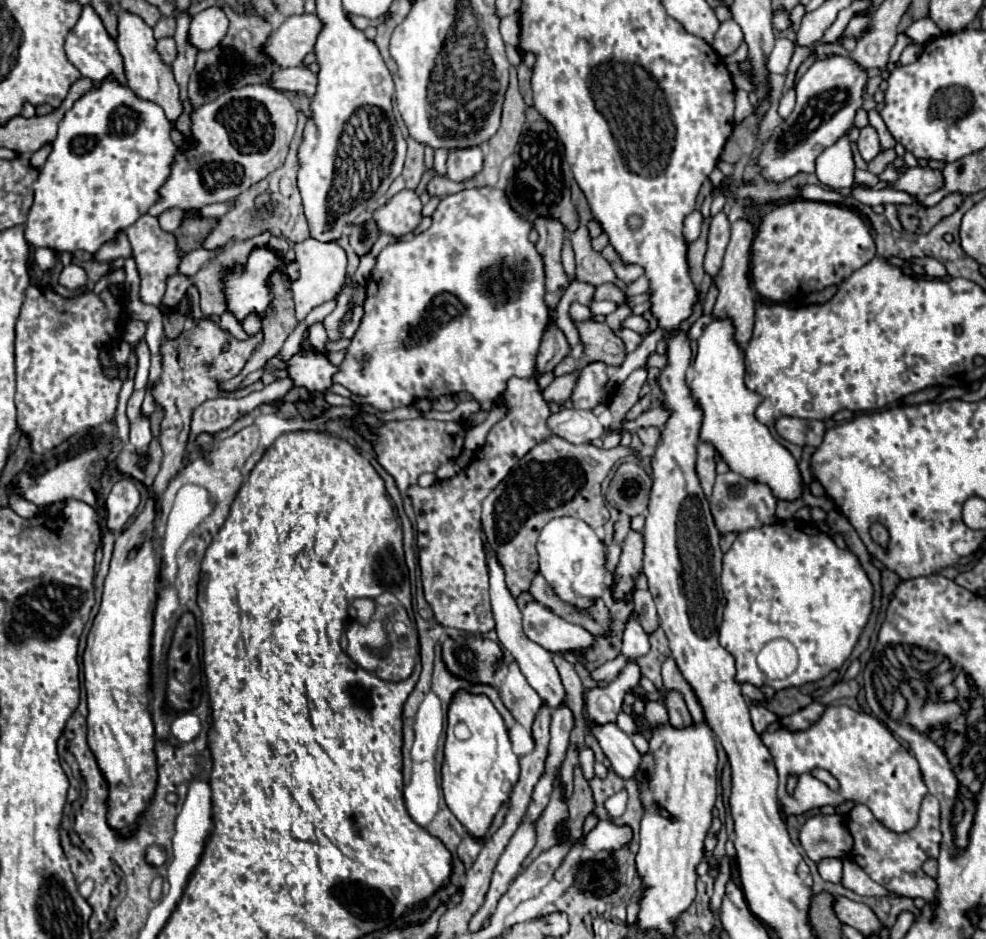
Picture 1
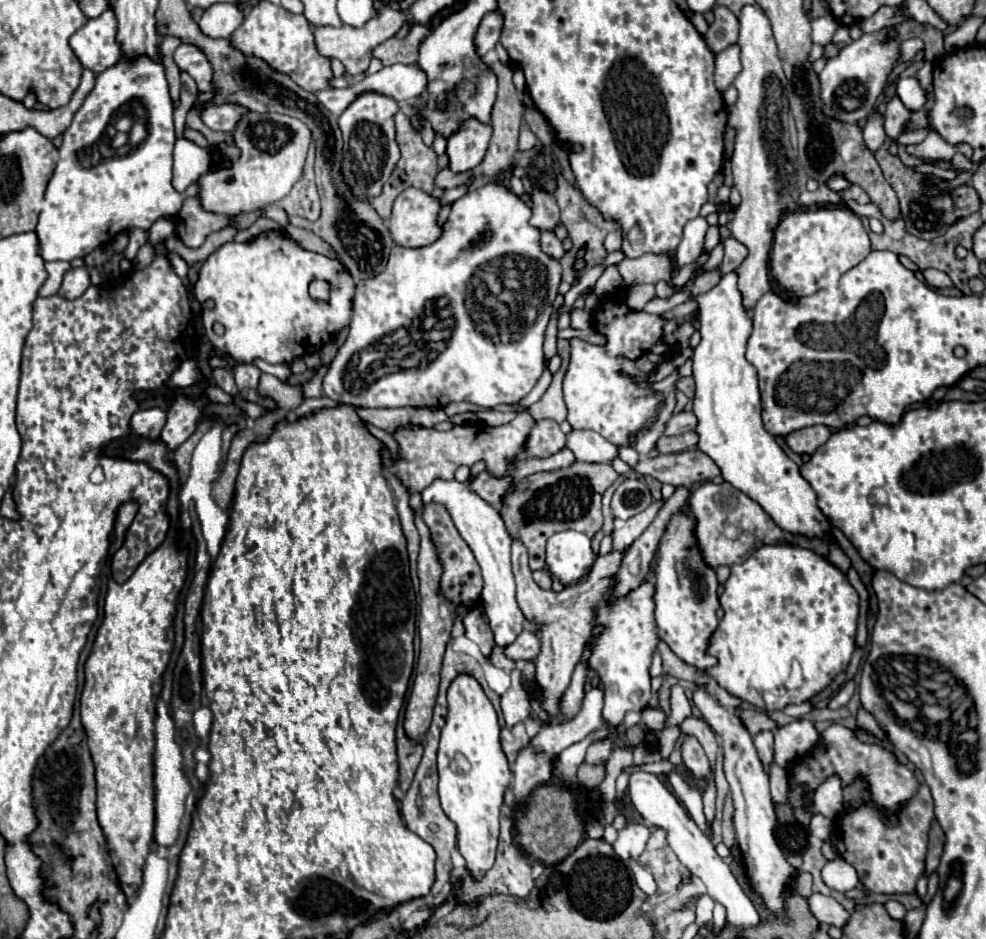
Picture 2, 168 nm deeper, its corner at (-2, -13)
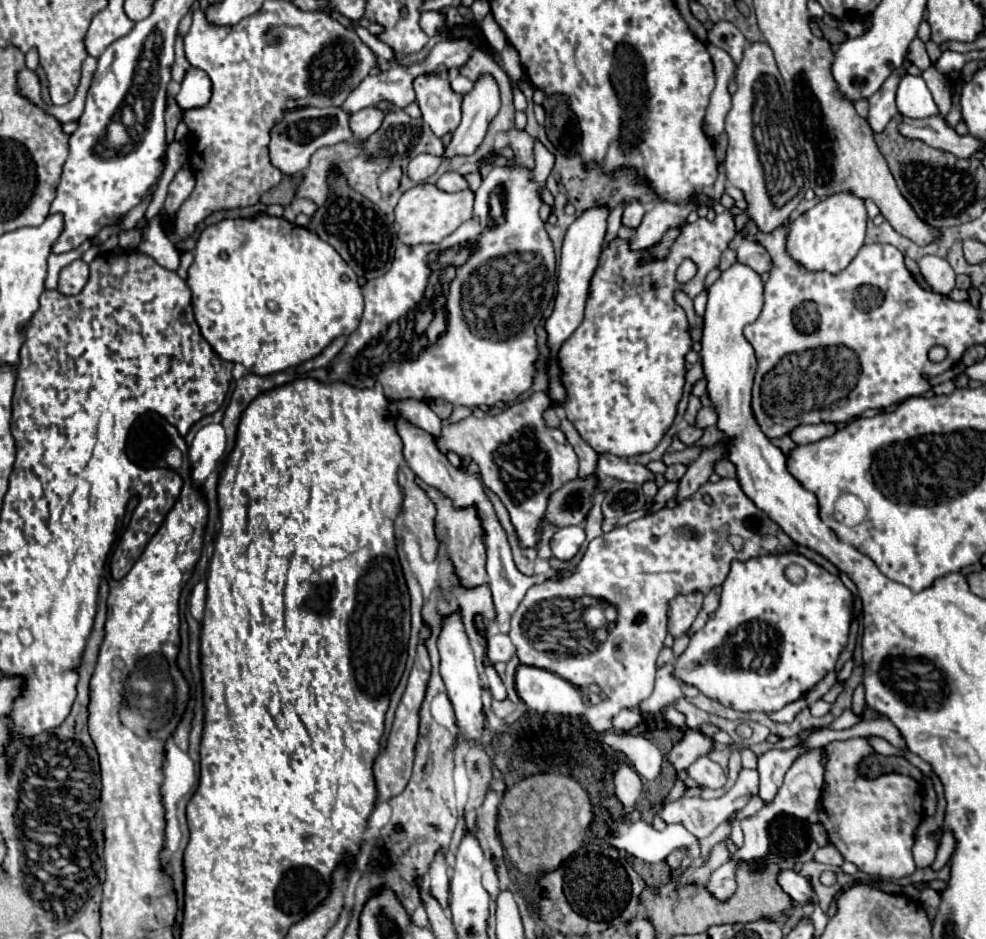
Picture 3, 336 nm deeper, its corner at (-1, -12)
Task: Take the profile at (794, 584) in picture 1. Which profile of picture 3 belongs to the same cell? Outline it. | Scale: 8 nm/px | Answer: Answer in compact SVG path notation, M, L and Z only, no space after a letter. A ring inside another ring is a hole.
M798 553L764 555L762 567L756 567L754 579L750 577L750 559L734 561L732 569L722 585L720 607L714 617L690 637L688 647L674 661L674 677L686 685L696 687L706 697L718 701L724 707L736 711L778 711L784 705L796 701L808 689L812 689L828 671L836 667L838 655L844 651L850 633L850 603L852 593L840 581L840 577L828 573L824 567L808 561ZM788 565L802 565L806 577L802 583L790 583L784 575Z

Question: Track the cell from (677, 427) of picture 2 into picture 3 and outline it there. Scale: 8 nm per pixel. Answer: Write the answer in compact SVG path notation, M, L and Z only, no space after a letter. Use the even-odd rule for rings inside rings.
M702 407L700 413L698 413L698 427L710 427L710 425L716 425L718 421L718 415L712 407Z

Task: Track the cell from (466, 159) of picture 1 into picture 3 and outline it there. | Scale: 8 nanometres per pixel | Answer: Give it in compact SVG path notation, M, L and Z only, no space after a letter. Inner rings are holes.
M482 75L474 83L474 89L464 95L462 121L454 131L452 143L446 147L444 157L472 155L486 135L492 117L500 109L500 91L492 75Z

